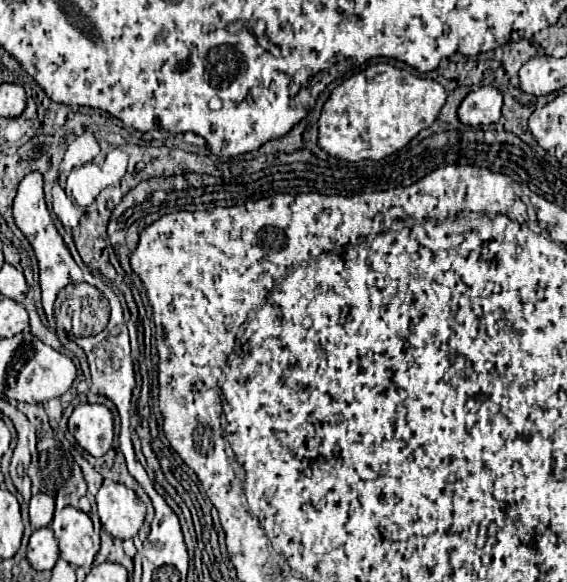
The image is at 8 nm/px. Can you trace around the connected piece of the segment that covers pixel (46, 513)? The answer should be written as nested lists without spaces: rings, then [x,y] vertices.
[[[37,494],[29,502],[29,520],[35,530],[45,528],[51,524],[55,512],[55,500],[47,494]]]

